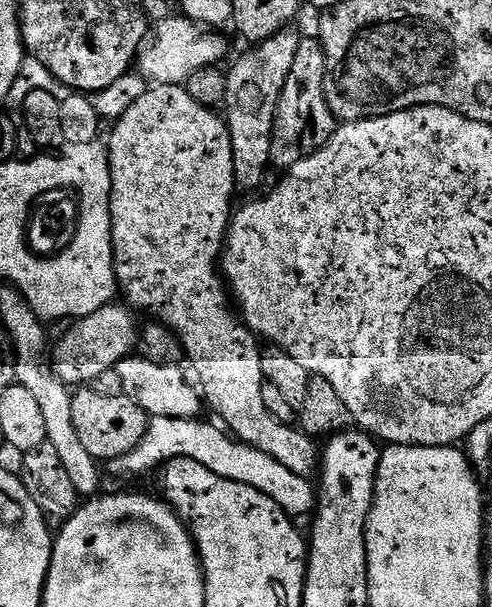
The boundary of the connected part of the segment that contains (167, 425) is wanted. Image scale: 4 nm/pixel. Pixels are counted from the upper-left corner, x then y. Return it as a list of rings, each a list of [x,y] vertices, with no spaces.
[[[171,417],[153,418],[140,443],[128,455],[109,462],[108,469],[120,476],[131,473],[138,477],[141,473],[161,470],[170,461],[181,457],[196,459],[196,463],[204,463],[208,471],[216,471],[229,481],[244,483],[272,499],[291,519],[309,518],[316,508],[316,485],[311,478],[301,477],[288,467],[276,463],[272,455],[264,455],[264,451],[256,451],[251,445],[235,439],[225,428],[214,425],[201,425],[201,420],[172,419]]]

